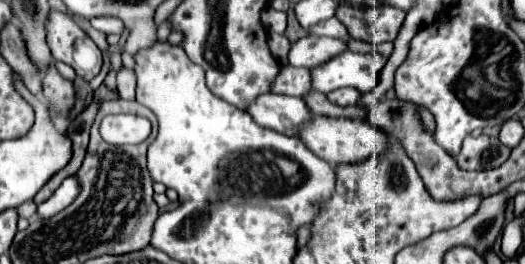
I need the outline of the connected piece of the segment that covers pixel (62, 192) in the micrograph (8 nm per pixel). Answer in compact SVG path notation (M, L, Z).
M69 176L63 180L63 184L55 190L55 194L37 206L37 218L51 218L55 216L59 210L65 210L79 194L81 186L79 186L79 180L75 176Z

